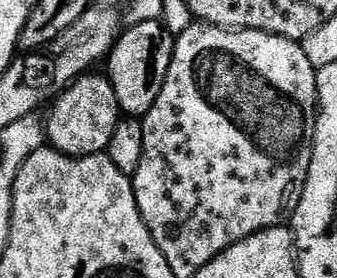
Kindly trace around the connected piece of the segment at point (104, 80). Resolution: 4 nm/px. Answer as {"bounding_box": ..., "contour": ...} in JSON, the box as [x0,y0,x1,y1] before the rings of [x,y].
{"bounding_box":[44,72,120,158],"contour":[[[87,72],[74,79],[53,99],[54,107],[51,108],[50,115],[44,118],[44,134],[49,145],[61,154],[70,154],[73,158],[109,151],[114,129],[118,126],[118,118],[120,119],[116,92],[109,77],[102,75],[101,78],[94,73],[98,72]]]}

